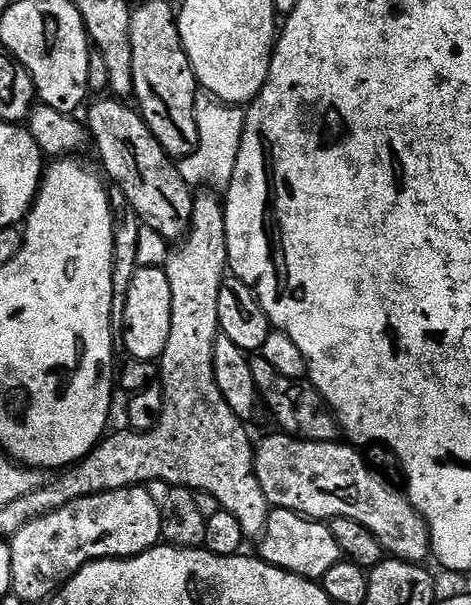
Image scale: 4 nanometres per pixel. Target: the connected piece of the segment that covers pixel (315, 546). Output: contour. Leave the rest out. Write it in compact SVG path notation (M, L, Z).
M273 508L265 523L265 530L259 537L260 559L305 580L320 581L343 558L341 540L335 538L328 528L322 521L311 520L286 508Z

